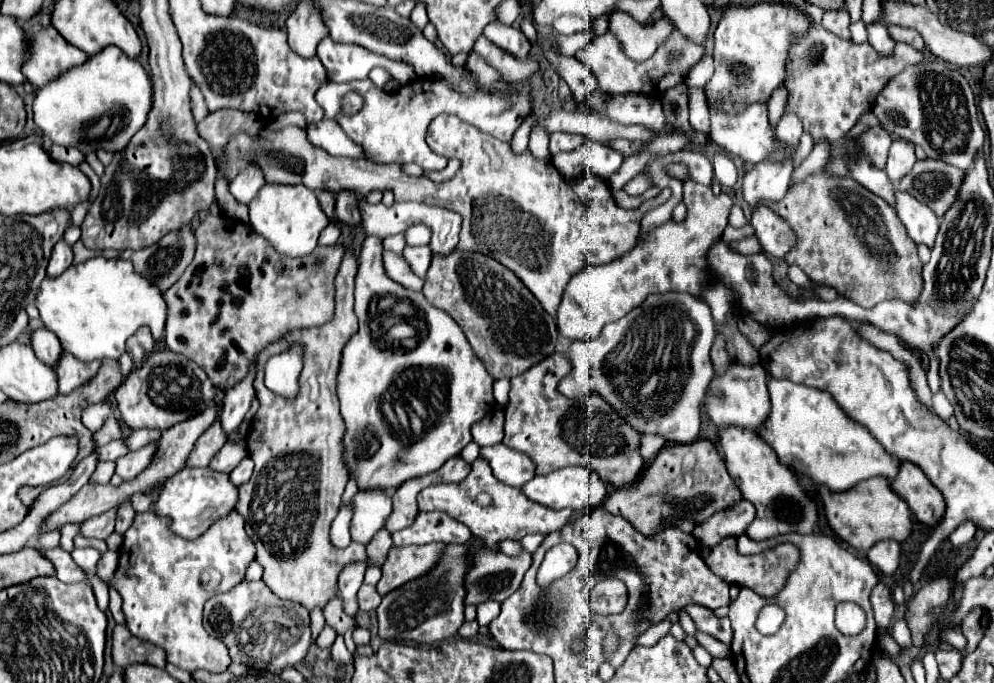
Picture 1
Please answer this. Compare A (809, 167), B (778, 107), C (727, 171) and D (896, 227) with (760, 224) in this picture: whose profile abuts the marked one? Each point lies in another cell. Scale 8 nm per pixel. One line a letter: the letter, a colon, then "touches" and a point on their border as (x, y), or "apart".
A: apart
B: apart
C: apart
D: touches (786, 224)

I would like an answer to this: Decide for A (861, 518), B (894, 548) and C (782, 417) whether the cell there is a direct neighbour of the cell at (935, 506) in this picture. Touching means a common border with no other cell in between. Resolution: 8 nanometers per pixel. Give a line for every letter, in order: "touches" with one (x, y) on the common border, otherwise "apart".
A: touches (900, 497)
B: apart
C: touches (896, 471)

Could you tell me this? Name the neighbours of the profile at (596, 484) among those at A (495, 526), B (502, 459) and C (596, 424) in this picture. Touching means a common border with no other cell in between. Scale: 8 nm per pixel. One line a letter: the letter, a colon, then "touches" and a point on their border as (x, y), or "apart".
A: touches (542, 504)
B: touches (528, 480)
C: touches (582, 466)

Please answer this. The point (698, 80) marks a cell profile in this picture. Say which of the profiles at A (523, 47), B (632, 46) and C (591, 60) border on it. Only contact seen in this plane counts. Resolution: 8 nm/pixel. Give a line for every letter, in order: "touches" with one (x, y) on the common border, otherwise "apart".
A: apart
B: apart
C: touches (691, 68)

